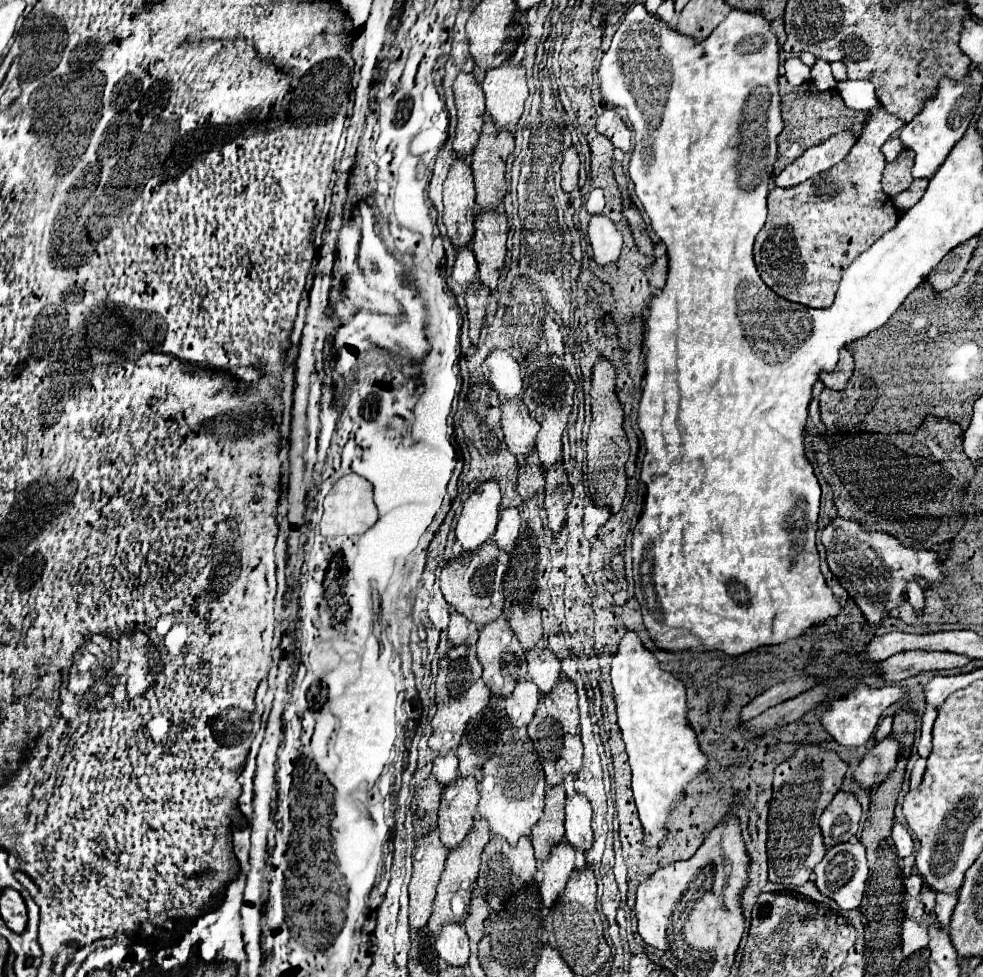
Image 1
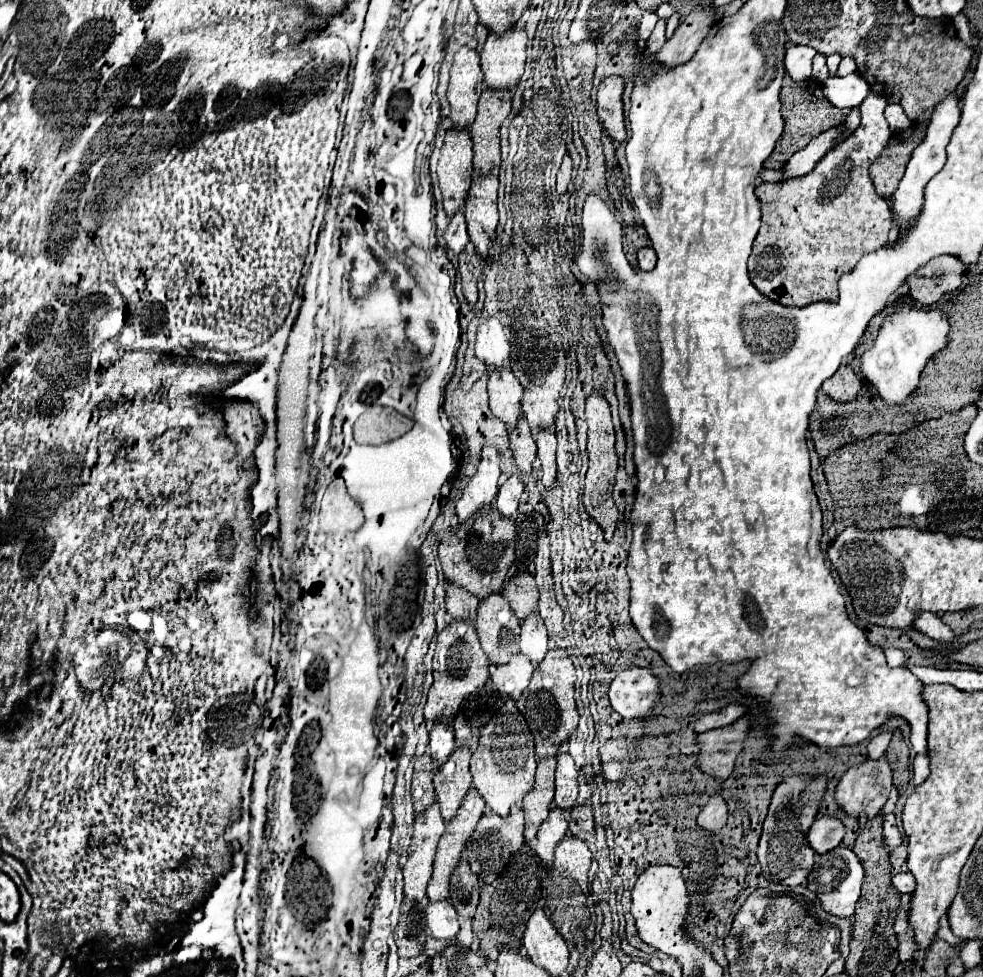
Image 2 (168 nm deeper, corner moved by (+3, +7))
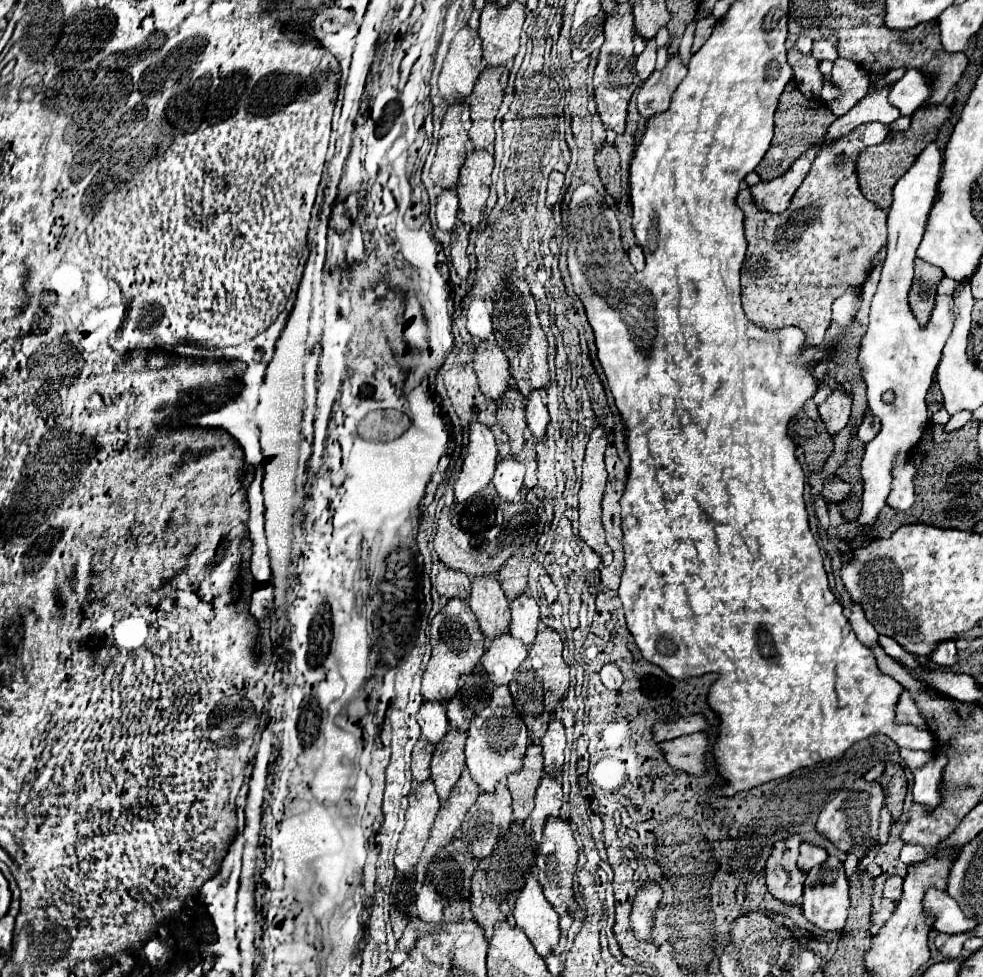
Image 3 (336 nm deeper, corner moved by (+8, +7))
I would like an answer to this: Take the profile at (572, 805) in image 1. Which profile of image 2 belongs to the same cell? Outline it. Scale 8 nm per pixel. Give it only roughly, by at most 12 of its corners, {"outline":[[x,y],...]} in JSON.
{"outline":[[559,749],[555,803],[571,811],[577,799],[573,757]]}

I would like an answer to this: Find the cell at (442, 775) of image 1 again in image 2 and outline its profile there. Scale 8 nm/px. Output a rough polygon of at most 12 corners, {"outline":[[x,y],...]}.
{"outline":[[435,721],[431,757],[439,763],[455,749],[453,727]]}

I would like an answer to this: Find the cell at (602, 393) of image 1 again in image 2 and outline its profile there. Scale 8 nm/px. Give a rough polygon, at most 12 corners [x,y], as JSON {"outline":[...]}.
{"outline":[[587,399],[583,505],[611,543],[617,453],[609,403]]}

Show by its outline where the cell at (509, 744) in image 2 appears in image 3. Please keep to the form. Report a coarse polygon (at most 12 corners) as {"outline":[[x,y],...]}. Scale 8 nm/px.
{"outline":[[508,687],[470,723],[466,767],[484,793],[528,747]]}

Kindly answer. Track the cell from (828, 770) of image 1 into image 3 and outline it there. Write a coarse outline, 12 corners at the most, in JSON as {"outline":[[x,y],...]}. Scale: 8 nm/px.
{"outline":[[802,835],[776,841],[764,867],[768,891],[802,903],[796,865]]}

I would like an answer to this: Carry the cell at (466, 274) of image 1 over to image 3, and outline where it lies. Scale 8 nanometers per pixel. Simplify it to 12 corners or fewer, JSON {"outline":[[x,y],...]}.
{"outline":[[454,189],[438,195],[436,221],[450,233],[458,223]]}

